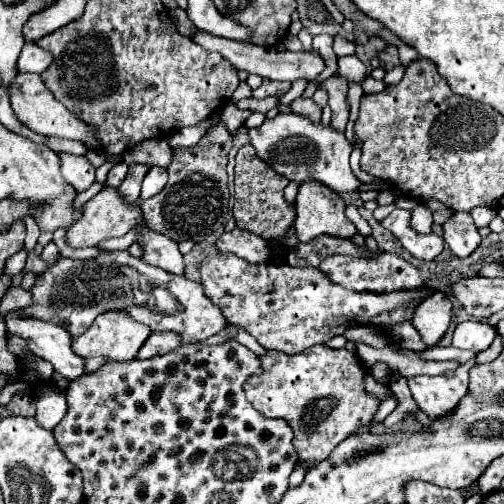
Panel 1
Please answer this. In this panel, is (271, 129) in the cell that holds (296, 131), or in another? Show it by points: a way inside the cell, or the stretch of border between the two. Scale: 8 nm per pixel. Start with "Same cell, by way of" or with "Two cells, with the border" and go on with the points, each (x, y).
Same cell, by way of (292, 124)

